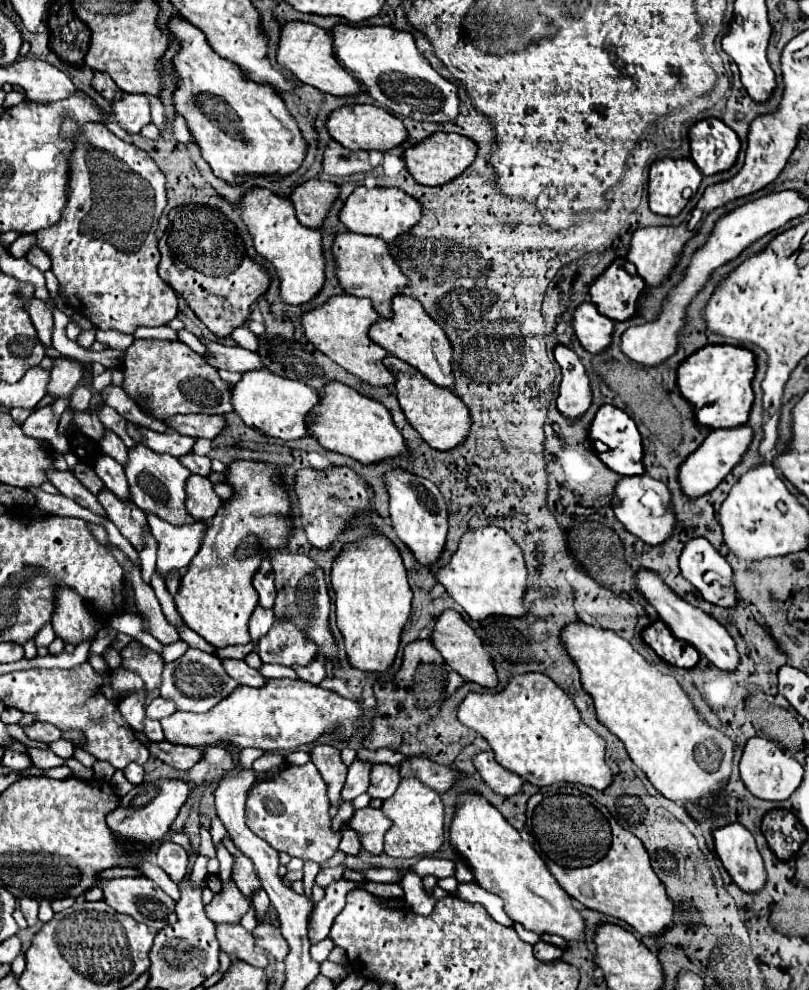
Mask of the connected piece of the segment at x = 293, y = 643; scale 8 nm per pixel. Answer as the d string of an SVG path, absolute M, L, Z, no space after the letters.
M275 623L271 631L261 637L257 655L263 663L279 663L279 665L307 665L315 659L317 647L305 641L305 635L291 623Z

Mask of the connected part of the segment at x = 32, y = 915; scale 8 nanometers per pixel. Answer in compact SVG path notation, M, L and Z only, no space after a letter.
M23 897L19 903L21 903L21 905L19 905L19 909L23 911L23 915L25 915L27 923L29 923L29 925L35 925L35 921L37 921L37 909L39 909L39 903L37 903L37 899Z

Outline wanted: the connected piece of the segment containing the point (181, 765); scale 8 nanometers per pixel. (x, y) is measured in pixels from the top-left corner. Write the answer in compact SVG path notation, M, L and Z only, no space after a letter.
M161 741L161 743L147 743L147 749L153 757L161 759L163 763L179 769L179 771L187 771L191 769L199 759L201 759L201 751L199 747L185 747L185 745L173 745L169 741Z

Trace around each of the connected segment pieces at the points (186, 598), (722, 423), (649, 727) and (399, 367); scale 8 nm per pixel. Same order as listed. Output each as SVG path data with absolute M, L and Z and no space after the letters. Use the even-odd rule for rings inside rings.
M233 461L227 467L225 477L233 489L233 497L211 519L203 545L181 579L175 595L179 615L187 627L213 647L245 645L251 641L247 621L257 607L253 577L269 553L285 549L293 531L287 485L285 481L275 481L281 469L281 465L263 461Z
M707 345L689 355L677 369L677 387L683 399L693 407L693 419L699 427L731 429L745 425L753 403L751 381L755 357L751 351L733 345Z
M573 621L561 631L561 641L569 657L577 663L581 673L583 689L593 697L597 719L625 743L625 749L633 763L645 771L651 785L671 801L683 803L701 803L707 797L715 795L731 775L733 743L721 731L709 727L691 705L691 699L685 695L681 685L671 675L659 673L649 665L629 641L621 639L617 633L601 627L593 627L583 621ZM703 747L703 765L697 757L697 749Z
M387 355L383 359L383 365L393 373L395 377L395 393L397 393L397 401L407 417L407 421L413 425L413 429L433 447L439 451L447 451L453 449L455 445L459 445L463 441L463 437L469 431L471 419L469 419L469 409L465 407L465 403L451 393L451 389L443 389L439 385L435 385L433 381L429 381L427 377L423 377L415 367L403 363L401 359Z

